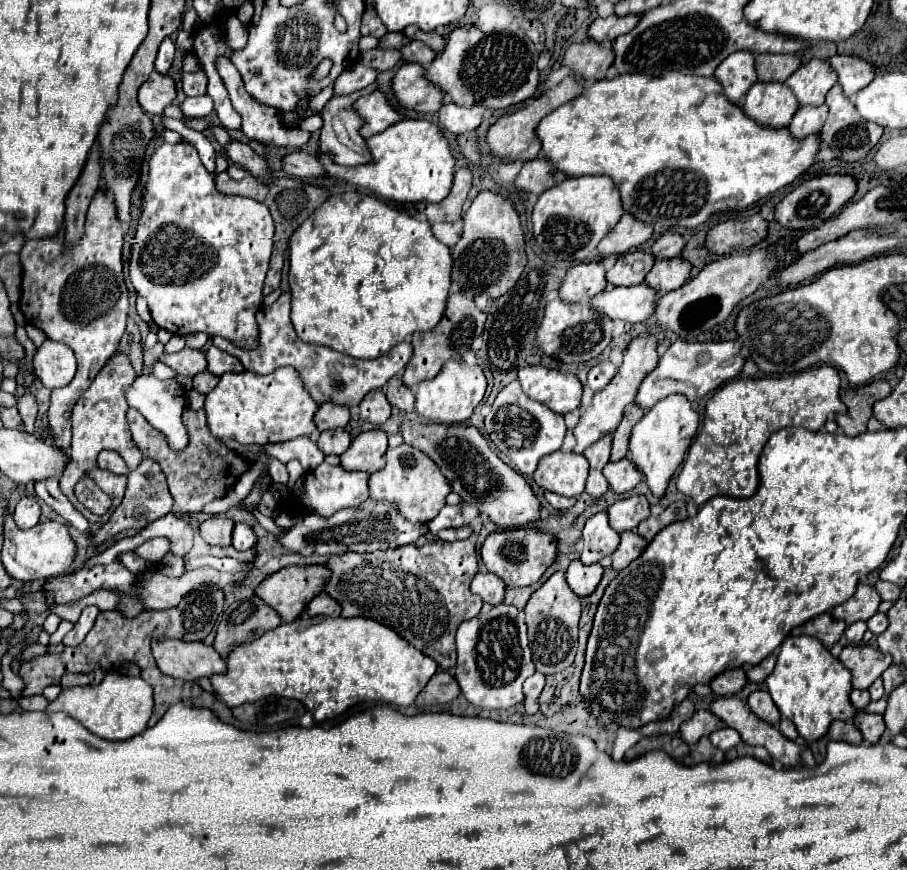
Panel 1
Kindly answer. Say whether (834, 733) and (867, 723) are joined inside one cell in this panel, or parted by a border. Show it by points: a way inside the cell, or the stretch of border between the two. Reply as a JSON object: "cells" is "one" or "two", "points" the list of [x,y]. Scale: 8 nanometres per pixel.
{"cells":"two","points":[[852,721],[855,723],[855,726],[861,731],[862,737],[864,738],[865,742]]}

